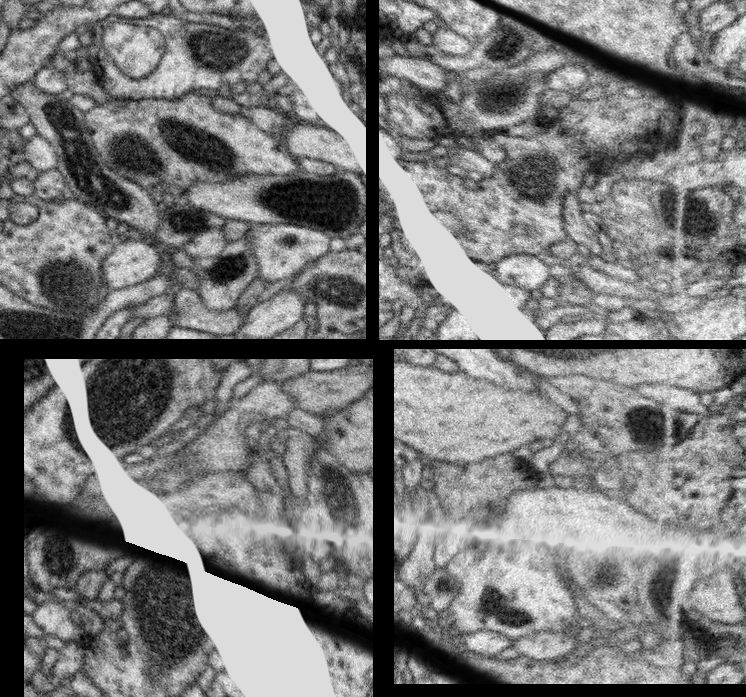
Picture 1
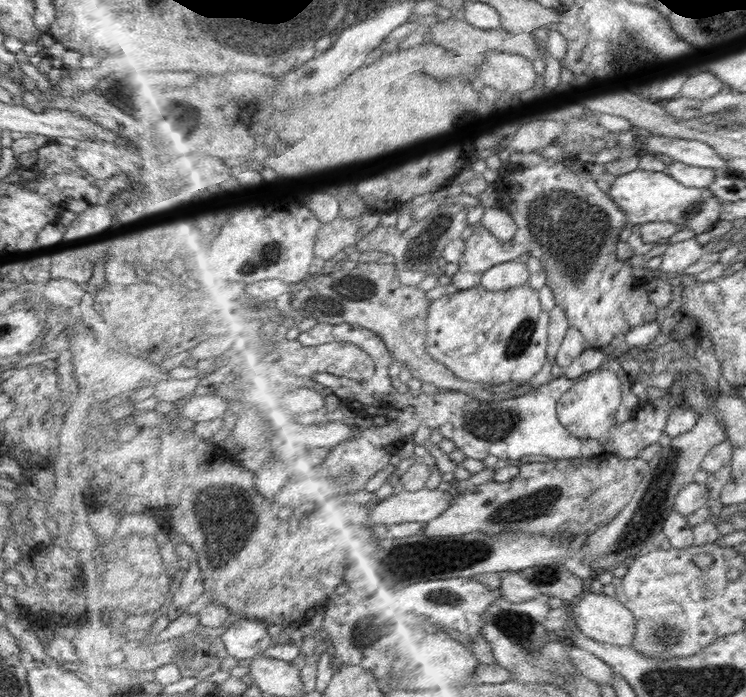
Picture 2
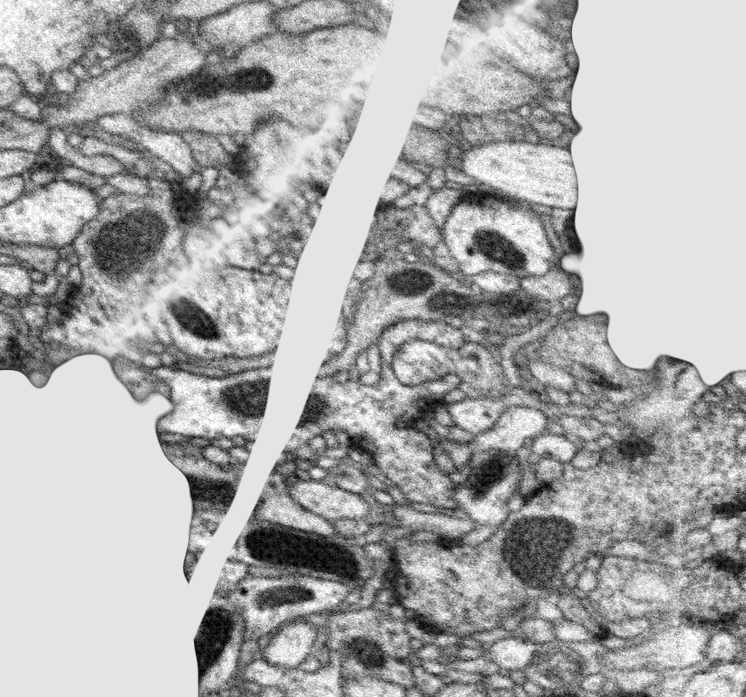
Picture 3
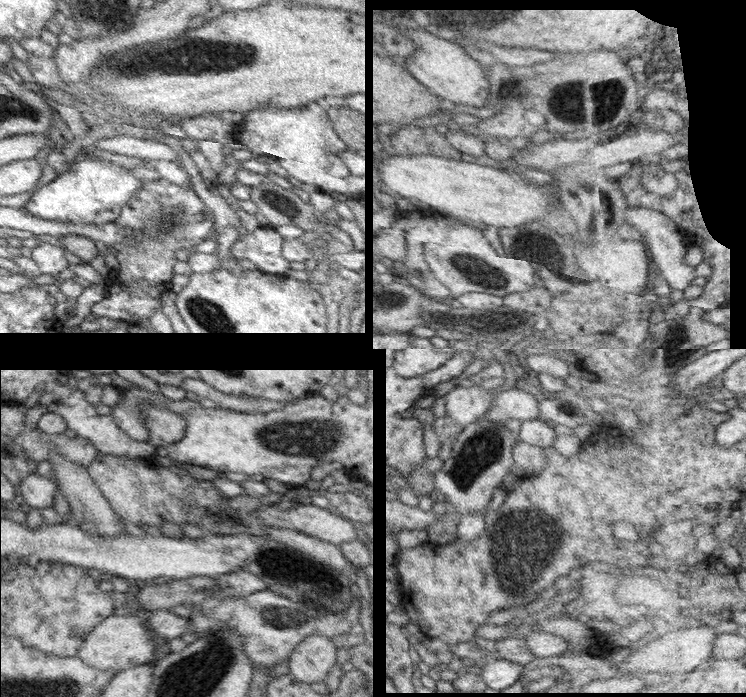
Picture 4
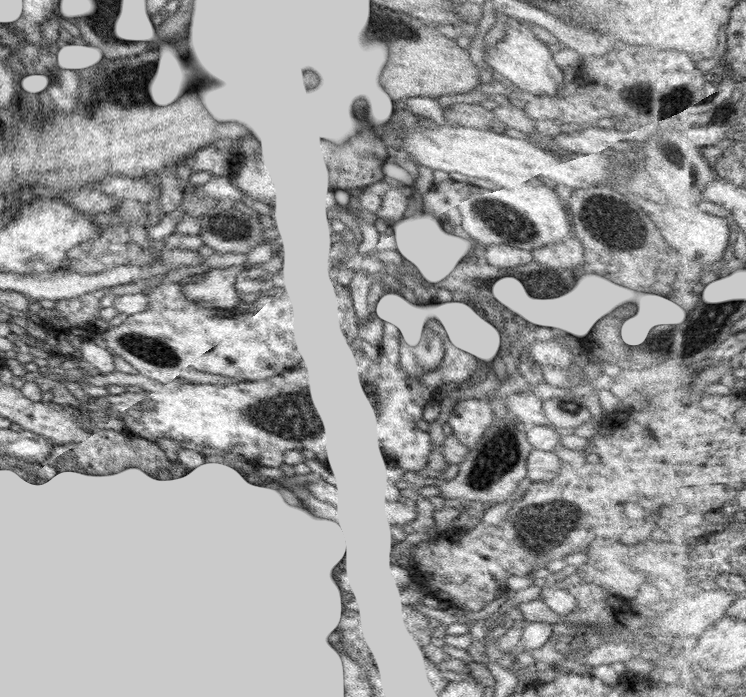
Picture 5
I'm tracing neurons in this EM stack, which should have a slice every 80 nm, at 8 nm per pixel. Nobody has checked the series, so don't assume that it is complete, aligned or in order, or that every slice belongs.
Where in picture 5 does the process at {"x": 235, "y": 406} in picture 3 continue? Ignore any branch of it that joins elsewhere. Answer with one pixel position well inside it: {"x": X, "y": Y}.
{"x": 255, "y": 421}

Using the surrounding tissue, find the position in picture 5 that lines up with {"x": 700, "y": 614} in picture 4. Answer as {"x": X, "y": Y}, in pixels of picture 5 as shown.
{"x": 706, "y": 583}

